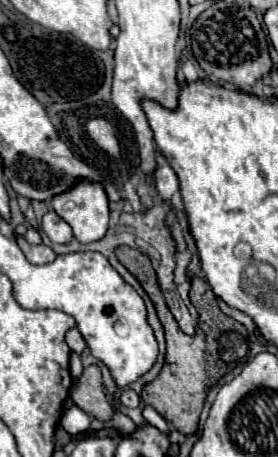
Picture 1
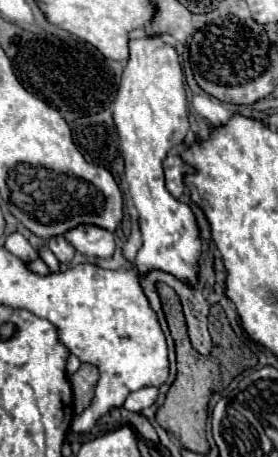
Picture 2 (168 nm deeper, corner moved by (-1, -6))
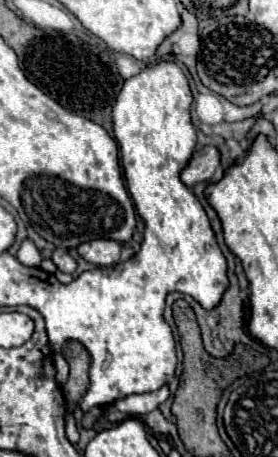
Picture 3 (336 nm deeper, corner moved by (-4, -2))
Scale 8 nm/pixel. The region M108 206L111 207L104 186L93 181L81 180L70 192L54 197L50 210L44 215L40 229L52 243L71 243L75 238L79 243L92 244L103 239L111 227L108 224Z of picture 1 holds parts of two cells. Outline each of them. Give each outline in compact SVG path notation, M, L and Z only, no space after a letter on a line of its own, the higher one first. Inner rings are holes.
M81 180L70 192L54 197L50 209L70 225L74 238L83 244L103 239L111 227L108 224L108 206L111 207L104 186Z
M50 209L43 217L40 229L52 243L66 244L73 241L74 235L70 225L67 225L66 221L60 219L54 210Z

